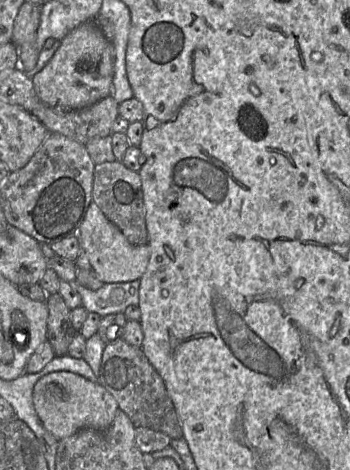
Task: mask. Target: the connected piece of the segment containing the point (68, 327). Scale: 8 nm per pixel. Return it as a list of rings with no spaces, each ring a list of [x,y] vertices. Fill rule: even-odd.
[[[58,293],[48,295],[45,303],[49,311],[47,341],[50,343],[55,356],[65,356],[74,336],[79,333],[71,323],[71,310]]]

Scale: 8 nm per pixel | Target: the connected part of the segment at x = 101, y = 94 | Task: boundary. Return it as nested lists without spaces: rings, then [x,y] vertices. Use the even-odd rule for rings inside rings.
[[[96,21],[80,24],[60,42],[58,50],[45,65],[33,75],[32,81],[38,98],[48,106],[78,110],[112,96],[114,75],[114,47]]]

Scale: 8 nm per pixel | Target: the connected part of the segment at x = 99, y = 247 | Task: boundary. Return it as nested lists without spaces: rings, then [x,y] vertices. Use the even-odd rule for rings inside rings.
[[[90,203],[83,222],[78,228],[80,248],[88,258],[96,277],[104,284],[140,280],[150,258],[149,245],[134,246],[129,243],[121,230],[110,222],[96,203]]]

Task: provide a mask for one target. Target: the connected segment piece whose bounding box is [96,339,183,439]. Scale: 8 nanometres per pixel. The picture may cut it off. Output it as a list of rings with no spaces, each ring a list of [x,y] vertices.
[[[123,339],[108,343],[103,351],[97,383],[104,387],[118,403],[118,408],[132,421],[135,427],[145,427],[167,434],[172,439],[183,436],[180,421],[162,377],[149,362],[142,349],[128,344]]]

